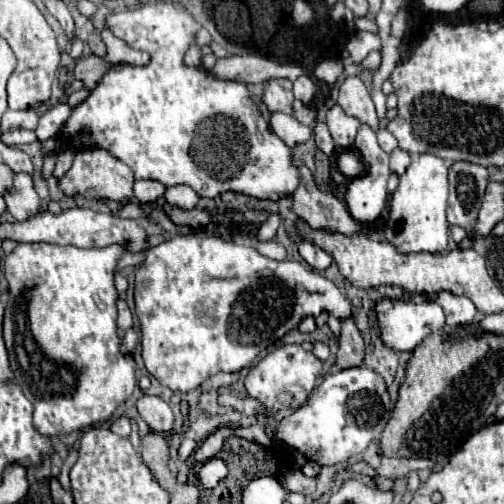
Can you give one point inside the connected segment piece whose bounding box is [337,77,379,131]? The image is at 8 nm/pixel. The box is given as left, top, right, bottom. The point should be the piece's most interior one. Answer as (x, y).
(354, 97)

